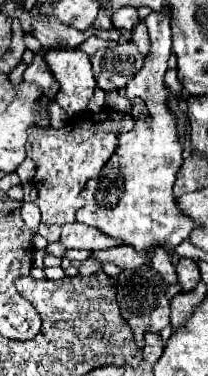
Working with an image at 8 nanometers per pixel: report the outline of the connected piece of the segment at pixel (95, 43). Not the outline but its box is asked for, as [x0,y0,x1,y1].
[79,35,115,56]

